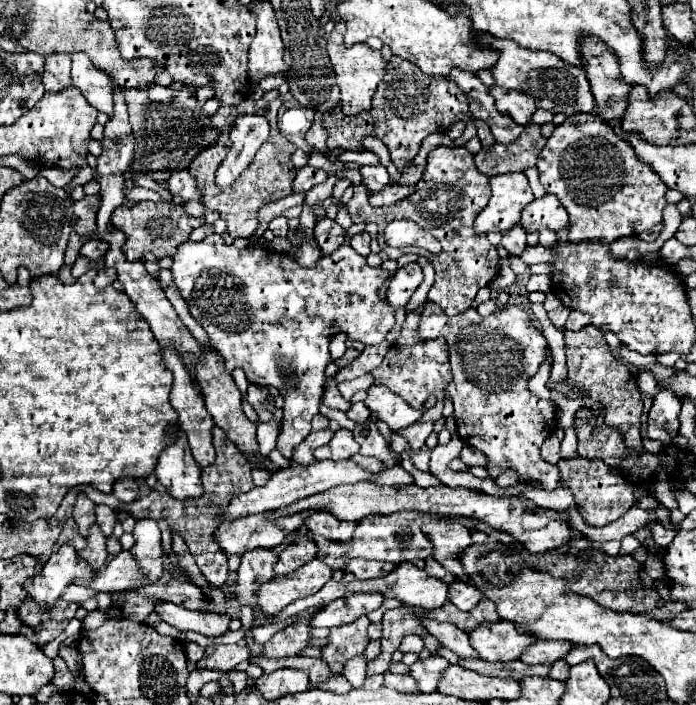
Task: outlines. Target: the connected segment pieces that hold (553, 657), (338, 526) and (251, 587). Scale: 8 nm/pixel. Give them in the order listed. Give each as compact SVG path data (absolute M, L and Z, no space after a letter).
M538 641L532 647L528 647L520 661L536 665L536 663L544 663L544 665L552 665L554 661L562 659L562 655L566 655L566 651L570 651L574 647L574 643L558 643L558 641Z
M326 511L312 513L304 523L314 535L322 535L322 537L326 537L330 541L352 539L352 533L354 533L354 529L358 525L358 523L346 523L346 521L334 519L332 515L326 515Z
M258 547L258 551L246 551L246 555L242 555L236 577L236 597L240 605L250 605L252 609L256 609L254 591L258 589L258 583L266 583L274 577L272 569L276 559L278 555L274 553L274 549L262 547Z

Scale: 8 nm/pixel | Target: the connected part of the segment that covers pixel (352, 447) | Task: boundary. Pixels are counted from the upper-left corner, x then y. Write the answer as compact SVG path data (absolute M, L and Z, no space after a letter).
M348 429L334 431L332 441L318 447L318 451L314 451L318 461L324 461L324 459L350 459L354 453L358 453L358 443L356 443L352 431L348 431Z

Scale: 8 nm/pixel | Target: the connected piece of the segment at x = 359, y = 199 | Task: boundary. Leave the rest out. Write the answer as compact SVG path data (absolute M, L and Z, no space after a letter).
M436 147L428 153L428 165L424 169L422 179L414 185L414 191L402 199L402 203L394 203L390 207L372 207L368 203L368 189L364 185L354 187L354 197L348 201L348 213L354 223L376 223L378 225L378 243L384 249L384 227L394 219L410 219L418 223L422 229L432 233L440 243L442 251L432 254L425 249L413 246L405 248L390 247L390 259L397 260L404 254L426 256L435 270L435 279L428 301L442 307L448 317L454 317L466 311L478 289L490 285L492 279L500 271L500 257L496 247L488 243L486 235L478 235L472 229L476 215L486 207L490 199L488 177L482 175L474 165L474 155L464 147Z

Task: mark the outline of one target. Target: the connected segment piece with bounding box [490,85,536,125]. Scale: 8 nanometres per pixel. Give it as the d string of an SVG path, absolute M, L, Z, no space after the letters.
M494 85L490 89L490 95L494 97L498 111L512 117L518 125L526 125L536 109L534 99L530 99L528 95L524 95L520 91L506 91L504 87Z

